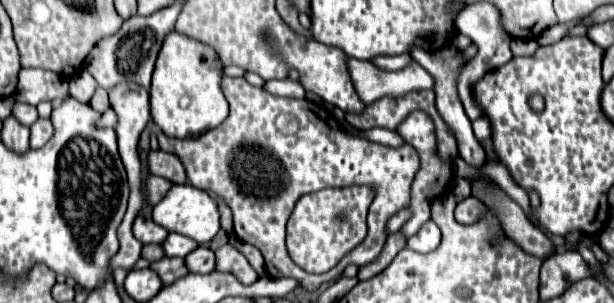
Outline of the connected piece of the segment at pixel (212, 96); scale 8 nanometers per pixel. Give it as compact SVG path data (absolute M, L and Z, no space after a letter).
M178 32L166 36L158 54L152 86L150 86L150 114L154 124L170 138L196 138L216 128L228 116L228 102L220 90L222 64L216 52Z

